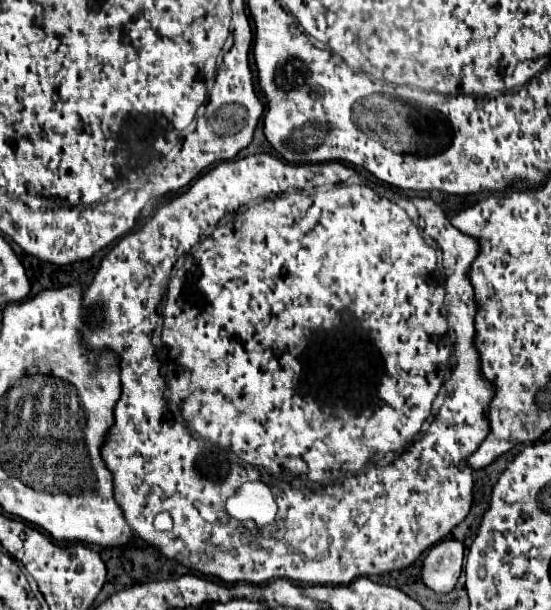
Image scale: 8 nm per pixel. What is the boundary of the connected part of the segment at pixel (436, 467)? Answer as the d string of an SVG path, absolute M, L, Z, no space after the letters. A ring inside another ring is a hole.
M255 154L255 156L241 158L241 160L221 162L221 164L217 164L215 168L211 168L207 174L203 174L187 192L183 192L181 196L177 196L177 198L171 200L169 204L161 206L145 226L141 226L139 230L133 230L133 232L129 232L127 236L123 236L123 238L111 248L111 252L103 258L103 262L101 262L101 266L99 266L95 278L93 278L93 284L91 284L91 286L87 288L87 292L85 292L85 304L87 304L87 306L101 306L101 312L97 312L97 314L103 314L103 320L101 320L101 322L99 322L99 320L91 320L91 322L89 322L89 328L85 330L85 340L83 340L83 344L85 344L89 350L93 350L93 352L95 352L95 350L101 350L101 348L109 348L111 352L115 352L115 354L121 358L121 388L123 388L123 390L121 390L121 398L119 398L119 402L117 402L117 406L115 406L115 424L111 426L111 430L109 430L109 440L107 440L105 446L103 446L103 460L105 460L107 468L113 472L113 478L115 478L115 498L117 498L117 502L119 502L121 508L123 508L125 520L127 520L127 524L135 530L135 534L137 534L139 538L143 538L145 542L157 546L163 556L173 558L173 560L181 562L183 566L193 568L193 570L197 570L197 572L215 576L215 578L219 578L219 580L223 580L223 582L227 582L227 584L233 584L233 582L255 582L255 584L259 584L259 582L265 582L265 580L271 580L271 578L287 578L287 580L293 580L293 582L309 582L309 584L349 584L349 582L355 580L357 576L371 576L371 574L385 574L385 572L393 572L393 570L403 570L403 568L411 566L411 564L419 558L421 552L425 552L429 546L437 544L443 536L447 536L447 534L469 514L469 510L471 510L471 502L473 502L473 478L471 478L471 474L473 474L473 472L471 472L471 470L459 470L459 464L461 464L463 458L471 456L471 454L477 450L477 446L485 440L485 436L487 436L487 432L489 432L489 424L487 424L485 414L487 414L489 402L491 402L491 398L493 398L493 384L487 382L487 380L481 376L479 354L477 354L477 350L475 350L475 346L473 346L473 338L475 338L475 324L473 324L473 318L475 318L475 312L477 312L477 304L475 304L475 300L473 300L473 286L471 286L471 282L469 282L469 278L467 278L467 272L469 272L469 266L471 266L473 258L477 258L477 252L479 252L477 240L475 240L475 238L469 238L469 236L463 234L463 232L459 232L459 230L449 222L449 218L447 218L447 214L441 210L441 206L437 206L433 200L427 200L427 198L413 198L413 204L417 206L417 212L419 212L419 216L421 216L421 220L423 220L423 232L425 232L425 234L431 234L431 238L437 242L437 246L439 246L439 250L441 250L443 268L445 268L445 274L447 274L447 280L443 282L443 274L441 274L441 270L439 270L439 266L437 266L437 250L425 244L425 240L421 238L419 228L407 218L405 210L401 210L395 202L387 200L385 196L375 194L375 190L369 188L369 186L365 186L365 184L351 184L351 186L347 186L347 184L337 184L337 182L351 182L351 180L355 180L357 176L359 176L359 174L357 174L353 168L347 168L347 166L343 166L343 164L339 164L339 162L303 164L303 166L297 166L297 164L287 164L287 162L283 162L283 160L277 160L277 158L269 156L269 154ZM305 184L311 184L311 186L337 184L337 186L329 186L327 190L317 190L315 196L283 194L283 192L289 192L289 186L293 186L293 188L305 188ZM251 200L257 200L257 202L255 202L255 204L249 204L247 208L243 208L241 212L237 212L239 206L245 206L245 202L251 202ZM215 224L217 224L217 228L213 228L213 232L211 232L209 236L201 236L201 234L205 232L205 226L215 226ZM164 297L165 308L163 308L163 336L161 336L161 340L165 342L165 350L167 350L167 358L169 358L169 360L167 360L167 374L165 374L165 376L161 374L161 362L157 362L157 356L155 356L156 350L153 342L151 342L153 330L157 325L157 308L164 301ZM445 306L449 306L449 328L447 328L445 310L443 310ZM451 342L453 342L453 366L451 366L451 376L443 382L445 374L449 372L449 370L447 370L447 368L449 368L447 364L449 364L449 358L451 358ZM165 390L171 392L171 402L179 408L179 412L181 412L181 416L183 416L181 422L165 420L165 412L167 412ZM431 404L433 404L433 416L435 416L435 420L431 422L431 428L425 432L425 436L417 438L411 446L407 446L405 452L399 454L393 462L385 462L385 460L387 460L385 454L403 448L403 446L421 430L425 418L431 414ZM197 438L203 438L203 440L213 442L213 444L219 444L219 446L223 446L223 448L231 448L241 460L245 460L245 462L251 464L251 466L257 466L257 468L267 470L271 476L279 476L279 478L301 478L301 482L297 482L297 484L295 484L295 480L285 480L285 482L287 482L287 486L285 486L285 497L282 498L281 496L280 500L277 500L278 511L275 524L269 526L269 532L273 534L273 538L277 540L277 544L265 544L265 546L263 546L263 544L257 545L256 542L251 541L251 546L247 546L247 542L245 542L246 546L243 551L235 548L235 542L233 542L233 540L235 540L235 526L226 524L229 522L225 511L226 500L221 498L221 493L213 494L213 484L211 484L211 482L217 482L217 478L221 478L221 474L229 474L229 458L225 458L225 454L221 454L221 458L213 458L213 462L209 462L209 450L205 450L205 446L201 446L201 442L197 442ZM205 488L209 490L209 502L207 502L207 504L212 505L204 505L204 503L202 503L202 497L204 497L202 490L205 490Z

